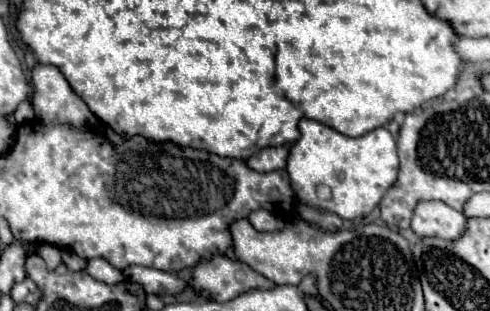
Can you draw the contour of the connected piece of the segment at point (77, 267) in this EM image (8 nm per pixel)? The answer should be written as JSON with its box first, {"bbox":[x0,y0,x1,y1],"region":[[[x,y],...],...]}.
{"bbox":[61,249,85,271],"region":[[[61,249],[61,257],[63,257],[63,263],[69,267],[69,269],[73,269],[73,271],[81,271],[81,269],[85,269],[85,259],[81,259],[79,255],[73,255],[71,251],[67,251],[67,249]]]}

